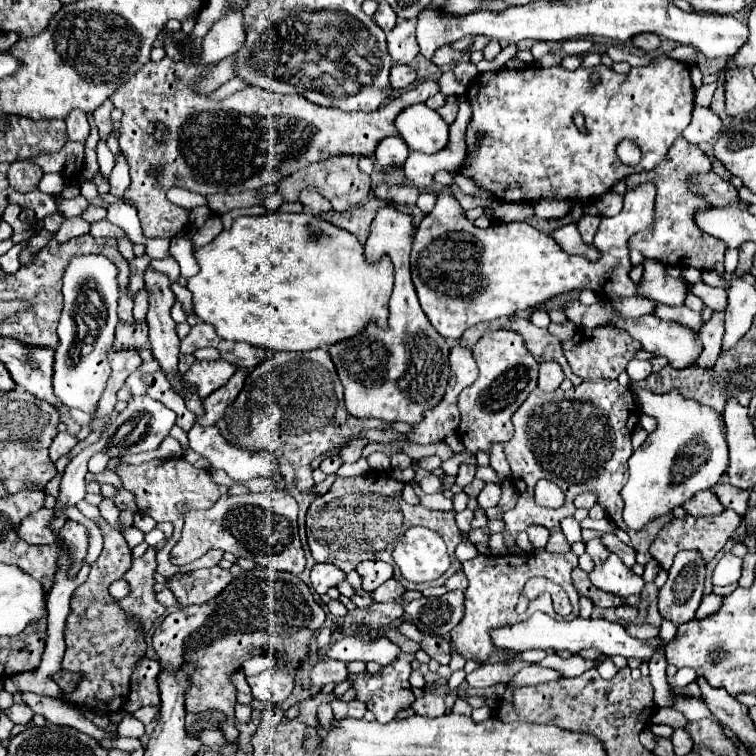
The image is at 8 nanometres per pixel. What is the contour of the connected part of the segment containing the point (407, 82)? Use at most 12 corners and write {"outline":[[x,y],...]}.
{"outline":[[406,64],[390,68],[390,82],[396,90],[406,90],[416,80],[416,70]]}

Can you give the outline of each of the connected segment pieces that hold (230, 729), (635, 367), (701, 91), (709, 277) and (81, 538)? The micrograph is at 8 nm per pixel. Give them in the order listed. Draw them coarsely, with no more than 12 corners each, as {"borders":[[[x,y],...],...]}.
{"borders":[[[256,568],[152,636],[196,662],[186,710],[224,712],[244,660],[306,658],[324,610],[300,576]],[[646,360],[628,364],[630,380],[638,382],[652,374],[652,364]],[[716,82],[696,90],[694,104],[710,106]],[[702,272],[701,279],[708,285],[729,288],[730,281],[723,273]],[[67,520],[64,546],[68,548],[72,566],[68,578],[82,568],[88,530],[86,526]]]}

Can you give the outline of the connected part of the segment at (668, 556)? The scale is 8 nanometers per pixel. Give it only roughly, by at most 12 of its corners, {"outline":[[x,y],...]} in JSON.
{"outline":[[734,510],[720,516],[672,518],[650,544],[670,570],[680,550],[710,562],[734,534]]}

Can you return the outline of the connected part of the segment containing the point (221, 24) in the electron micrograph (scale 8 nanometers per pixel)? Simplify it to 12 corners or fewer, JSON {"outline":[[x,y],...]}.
{"outline":[[238,10],[204,36],[202,62],[210,66],[236,54],[244,42]]}

